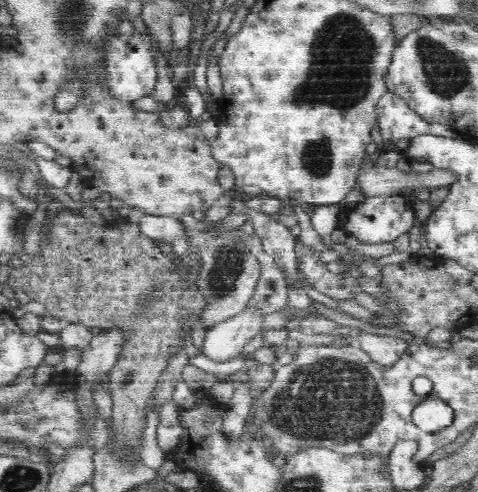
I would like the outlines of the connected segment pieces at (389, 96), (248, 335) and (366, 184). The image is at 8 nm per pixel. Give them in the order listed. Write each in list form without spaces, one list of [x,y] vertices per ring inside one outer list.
[[[390,91],[379,100],[376,122],[381,140],[384,142],[388,140],[392,149],[396,149],[395,144],[398,140],[411,139],[423,134],[444,138],[458,137],[456,130],[424,120],[403,98]]]
[[[247,306],[240,314],[207,329],[203,354],[214,362],[235,359],[246,351],[247,342],[259,333],[264,314]]]
[[[366,164],[356,180],[363,195],[366,197],[413,193],[418,188],[428,188],[432,191],[441,186],[453,185],[457,177],[450,170],[433,167],[428,174],[417,174],[414,171],[402,172],[397,167],[374,167]]]

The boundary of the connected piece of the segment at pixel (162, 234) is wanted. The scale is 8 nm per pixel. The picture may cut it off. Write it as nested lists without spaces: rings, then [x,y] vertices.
[[[144,215],[140,218],[139,227],[142,234],[150,238],[157,238],[165,245],[171,245],[175,240],[187,238],[187,228],[184,223],[173,215]]]

